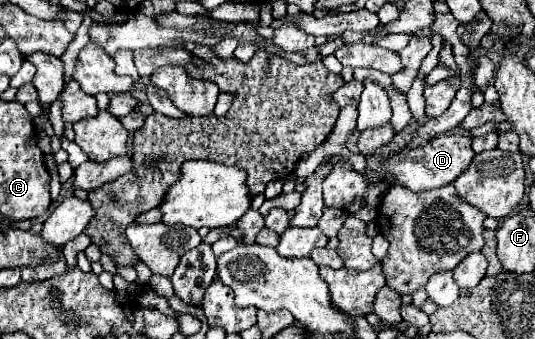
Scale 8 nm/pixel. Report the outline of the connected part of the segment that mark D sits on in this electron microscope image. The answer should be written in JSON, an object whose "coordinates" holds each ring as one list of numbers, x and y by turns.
{"coordinates":[[449,134,449,136,435,136,425,148,403,148,397,156,389,158,383,164,383,174,395,174,399,184,405,184,413,192,423,192,423,190,433,190,441,188,449,182,453,182,473,160,475,152,471,150,471,138,469,136,459,136,459,134]]}

